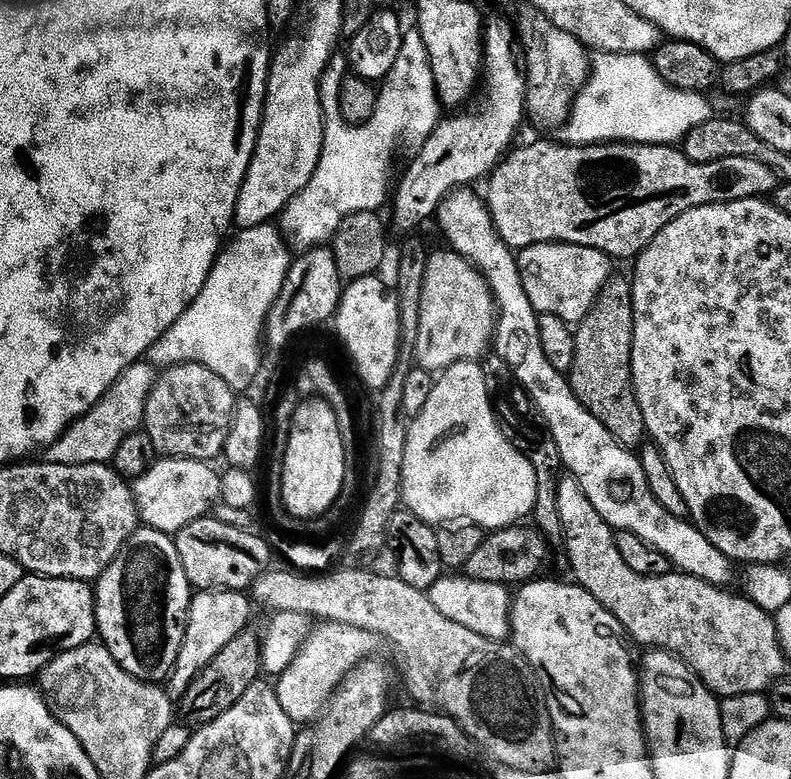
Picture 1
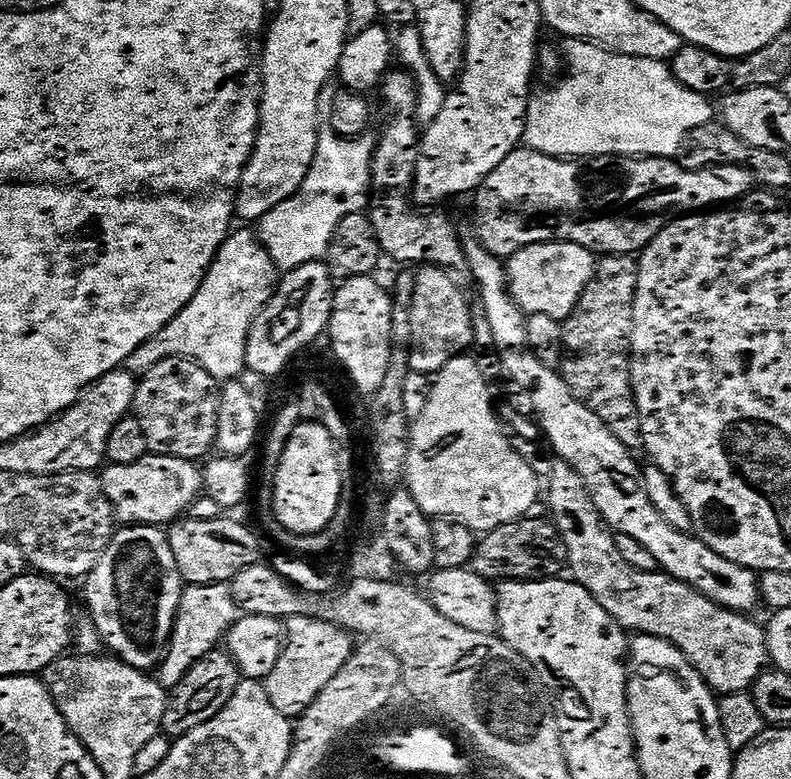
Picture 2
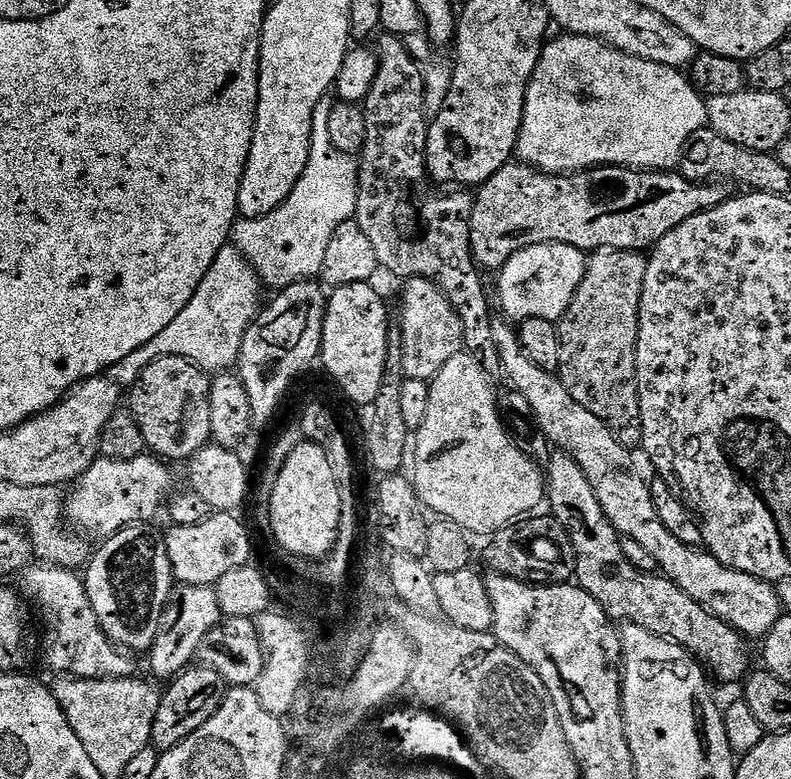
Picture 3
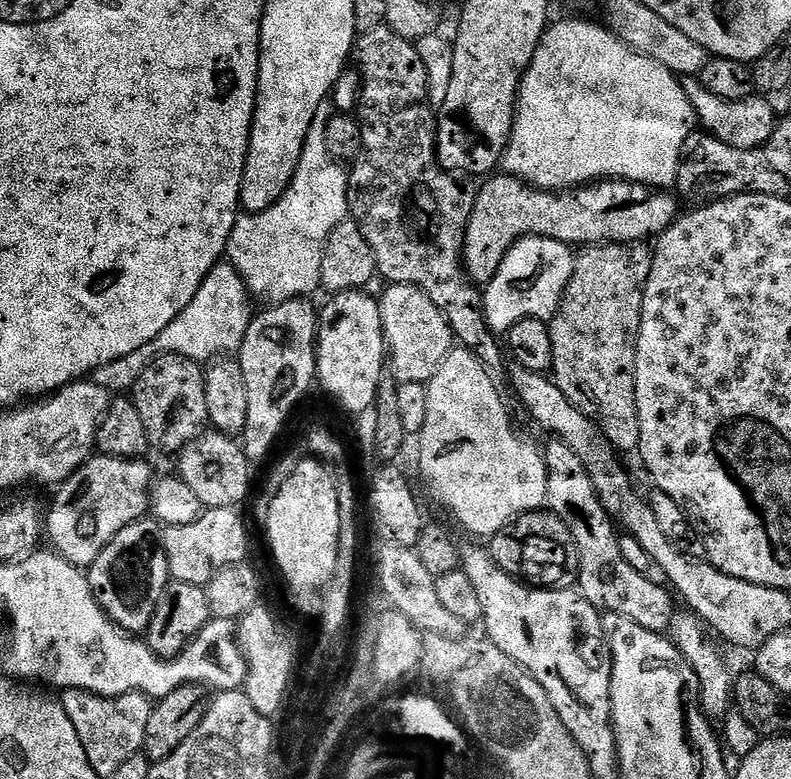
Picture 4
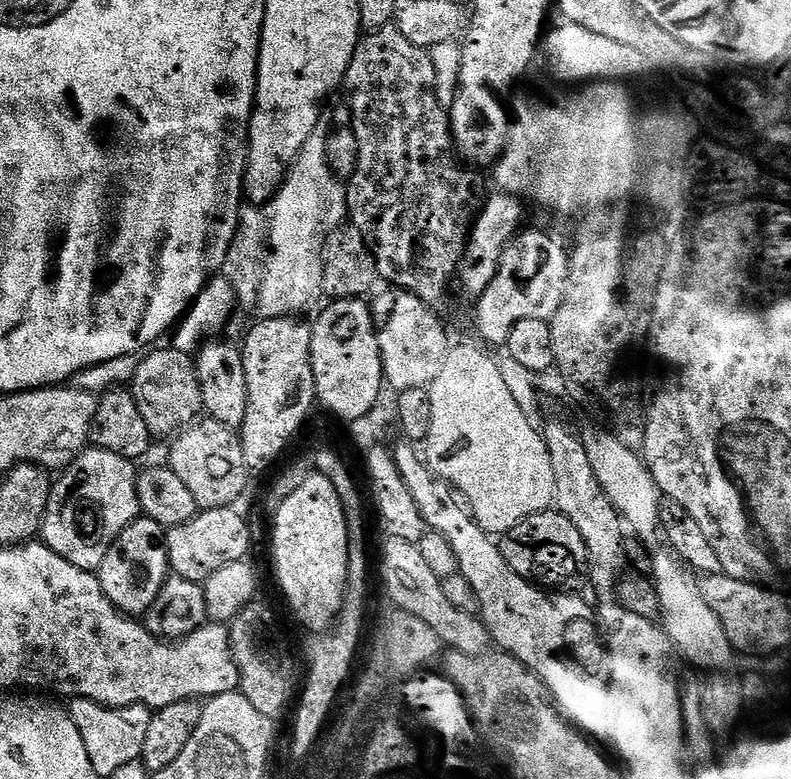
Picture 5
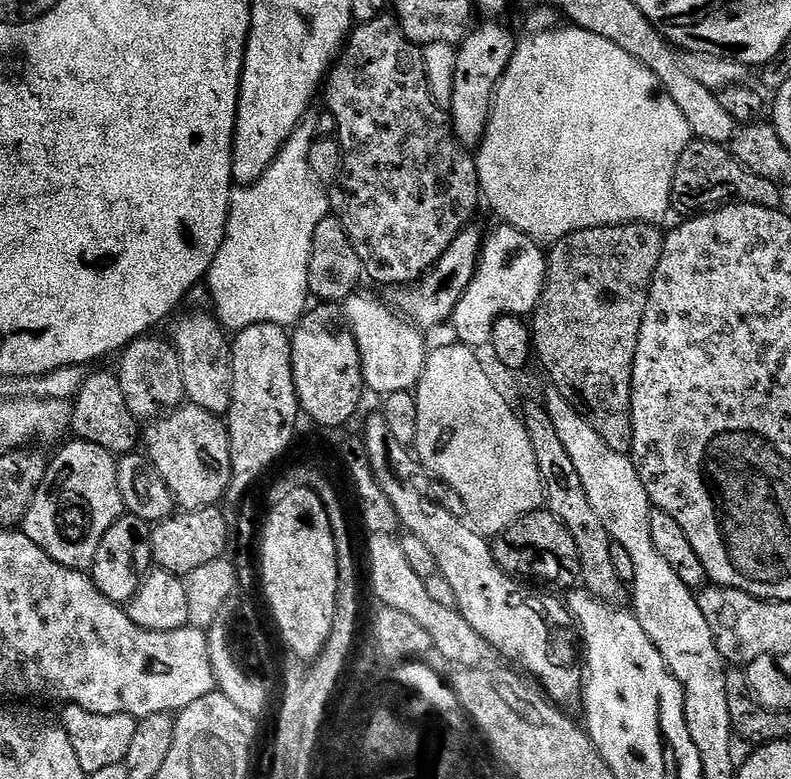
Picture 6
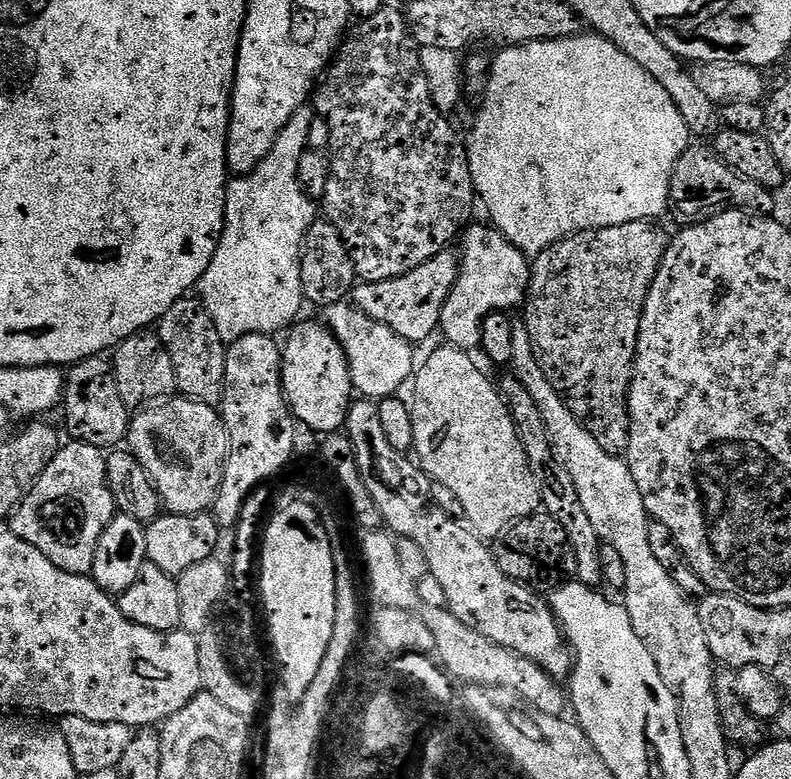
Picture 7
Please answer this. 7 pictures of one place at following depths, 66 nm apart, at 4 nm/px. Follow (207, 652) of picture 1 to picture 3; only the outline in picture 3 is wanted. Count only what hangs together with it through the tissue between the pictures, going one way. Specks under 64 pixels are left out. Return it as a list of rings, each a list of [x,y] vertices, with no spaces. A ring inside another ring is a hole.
[[[206,584],[183,585],[168,601],[168,607],[164,610],[164,620],[160,623],[160,633],[147,657],[153,674],[164,680],[163,682],[171,681],[180,675],[195,661],[192,659],[195,658],[196,651],[200,652],[205,647],[208,636],[219,627],[221,621],[222,613],[215,587]]]

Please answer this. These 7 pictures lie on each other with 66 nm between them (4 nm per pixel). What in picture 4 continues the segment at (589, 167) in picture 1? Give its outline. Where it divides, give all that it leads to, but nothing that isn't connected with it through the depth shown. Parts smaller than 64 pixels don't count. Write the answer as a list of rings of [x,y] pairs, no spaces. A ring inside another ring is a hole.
[[[492,174],[487,177],[488,180],[485,184],[481,183],[479,185],[478,191],[476,193],[476,201],[474,202],[474,210],[470,214],[470,222],[468,223],[468,228],[464,232],[464,258],[463,266],[464,271],[468,273],[469,280],[475,282],[480,286],[487,286],[487,284],[492,281],[494,274],[498,269],[500,269],[501,262],[504,261],[504,256],[507,254],[508,249],[516,243],[517,240],[524,239],[525,236],[545,236],[551,240],[557,240],[563,244],[569,246],[589,246],[589,245],[602,245],[602,244],[635,244],[637,242],[644,242],[648,239],[647,236],[652,236],[651,238],[659,237],[660,233],[665,232],[666,229],[671,226],[672,221],[677,219],[678,211],[676,212],[676,200],[671,195],[673,194],[668,190],[657,190],[652,187],[648,187],[644,184],[636,184],[634,181],[622,180],[622,179],[598,179],[593,183],[587,183],[581,187],[574,187],[571,190],[563,191],[544,191],[541,188],[533,187],[530,184],[525,183],[516,176],[511,176],[509,174]]]

